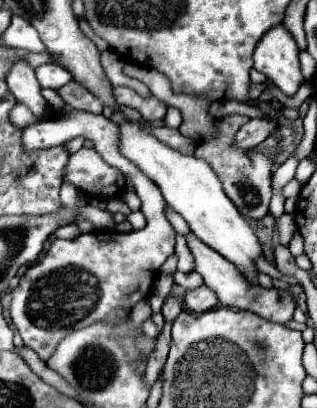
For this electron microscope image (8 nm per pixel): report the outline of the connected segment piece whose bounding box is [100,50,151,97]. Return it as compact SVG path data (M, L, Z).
M110 50L104 51L101 53L100 61L113 86L125 85L131 87L131 89L135 89L143 97L149 97L151 95L149 89L141 81L129 78L123 73L120 66L124 66L124 63L120 60L117 53Z

